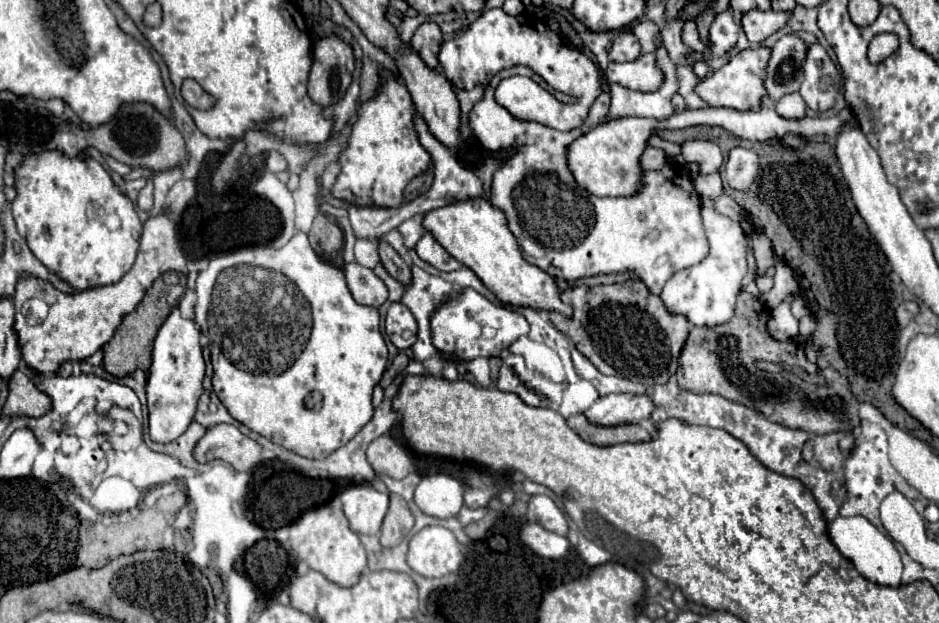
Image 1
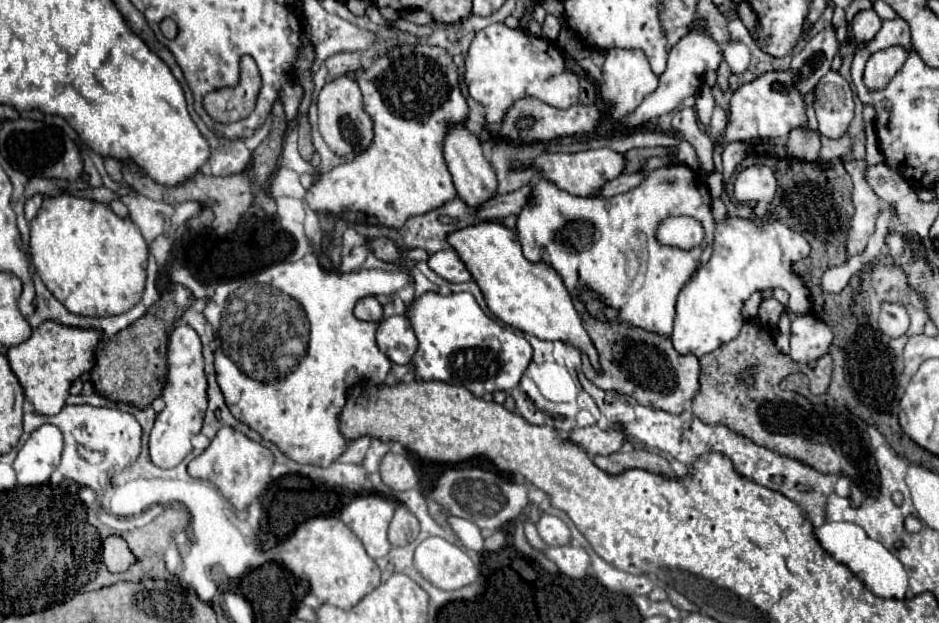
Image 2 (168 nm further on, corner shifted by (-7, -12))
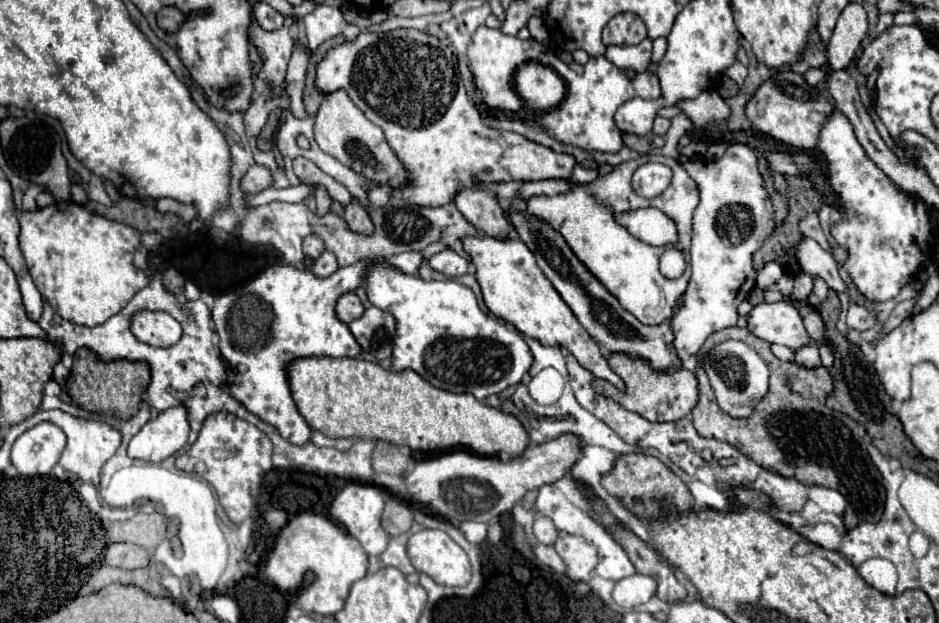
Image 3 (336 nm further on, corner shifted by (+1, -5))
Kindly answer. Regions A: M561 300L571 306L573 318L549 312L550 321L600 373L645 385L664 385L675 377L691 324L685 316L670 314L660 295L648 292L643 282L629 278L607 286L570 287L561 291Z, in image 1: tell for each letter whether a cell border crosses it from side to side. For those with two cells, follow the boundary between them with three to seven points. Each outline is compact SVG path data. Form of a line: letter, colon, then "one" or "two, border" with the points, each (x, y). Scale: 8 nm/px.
A: one

